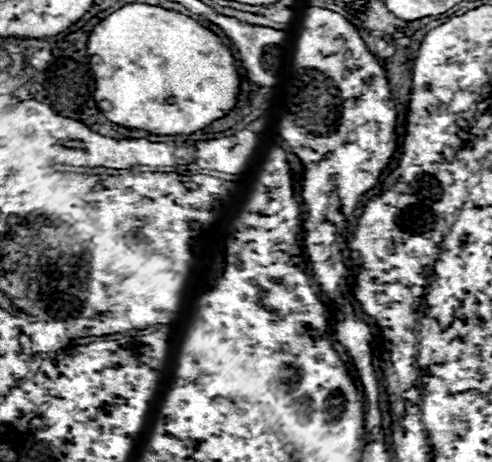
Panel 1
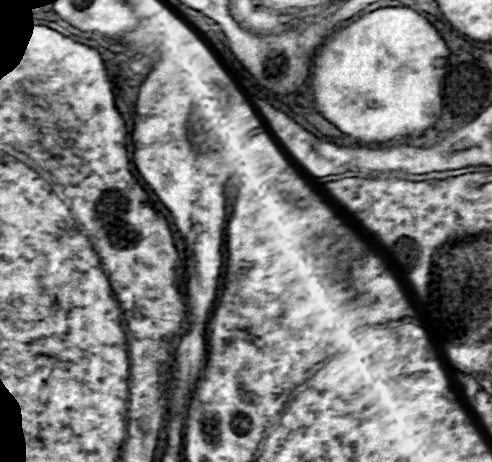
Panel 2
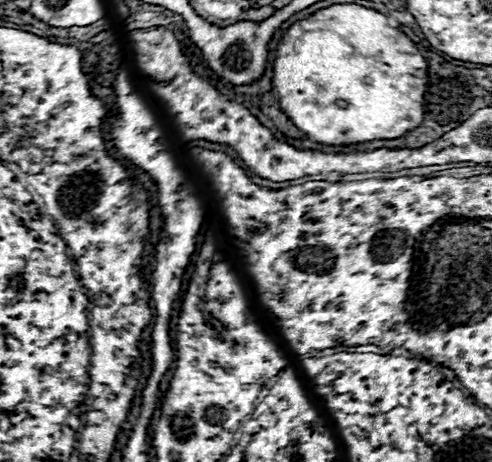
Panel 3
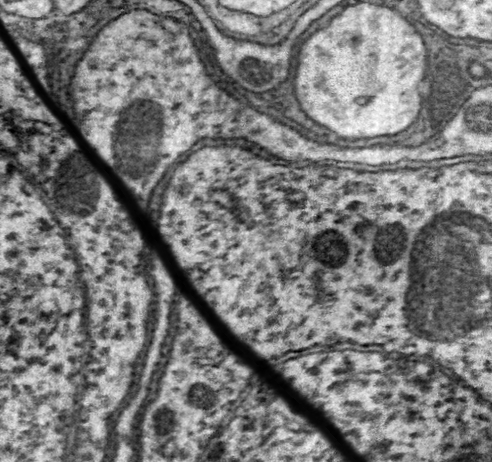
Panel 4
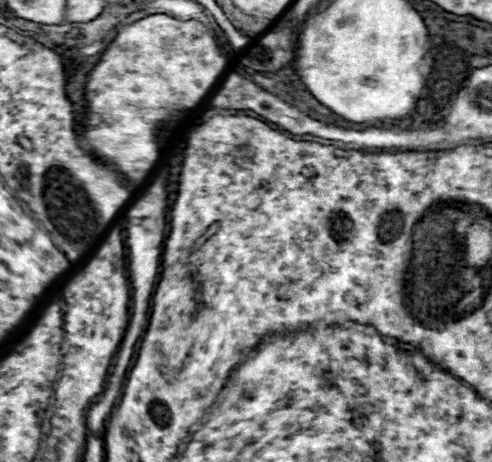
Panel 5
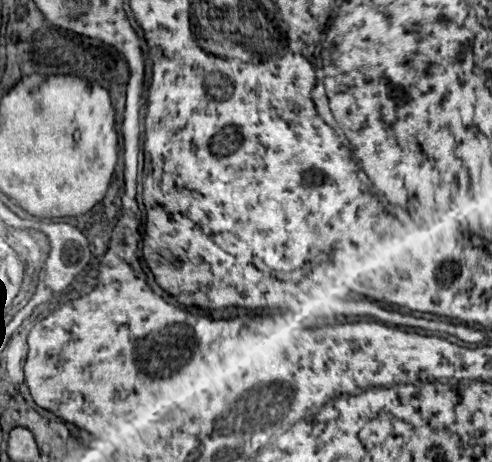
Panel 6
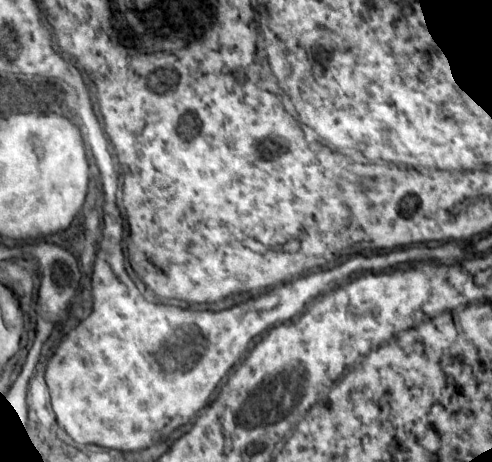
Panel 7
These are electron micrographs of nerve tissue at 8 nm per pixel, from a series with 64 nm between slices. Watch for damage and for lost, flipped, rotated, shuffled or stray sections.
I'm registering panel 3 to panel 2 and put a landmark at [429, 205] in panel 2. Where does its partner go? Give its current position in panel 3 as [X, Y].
[411, 197]

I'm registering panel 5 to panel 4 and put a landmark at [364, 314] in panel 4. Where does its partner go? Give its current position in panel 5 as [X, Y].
[362, 292]

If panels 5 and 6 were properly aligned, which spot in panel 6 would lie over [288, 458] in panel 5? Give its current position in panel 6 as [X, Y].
[478, 142]

